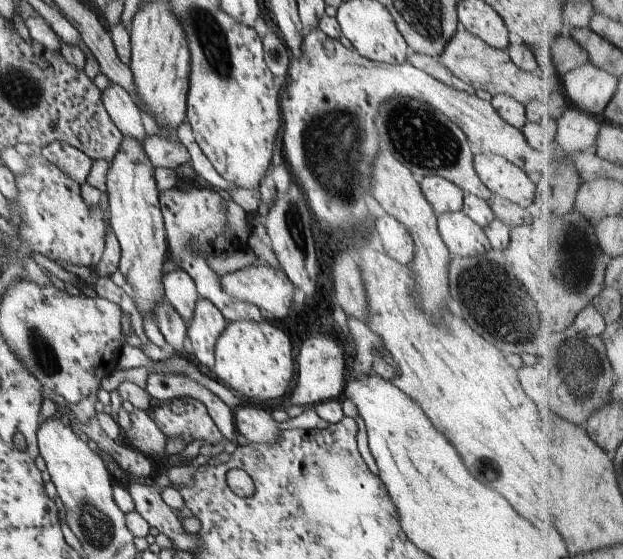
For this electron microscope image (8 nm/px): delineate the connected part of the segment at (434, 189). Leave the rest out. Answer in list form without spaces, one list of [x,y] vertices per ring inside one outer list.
[[[435,175],[423,177],[420,189],[434,210],[435,216],[455,213],[463,209],[465,193],[455,183],[443,177]]]

